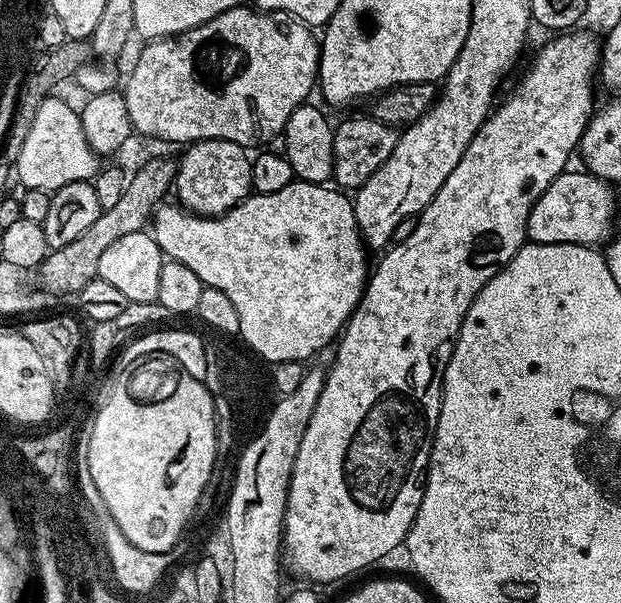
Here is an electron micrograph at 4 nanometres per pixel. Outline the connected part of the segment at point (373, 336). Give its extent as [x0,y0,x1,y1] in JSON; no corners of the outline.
[283,31,603,583]

